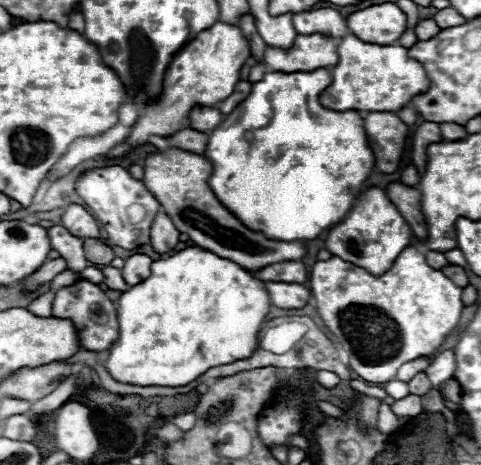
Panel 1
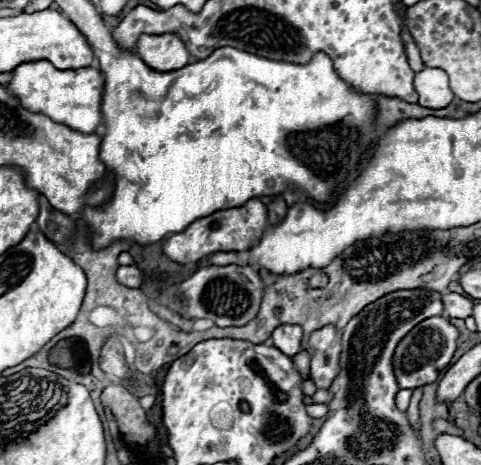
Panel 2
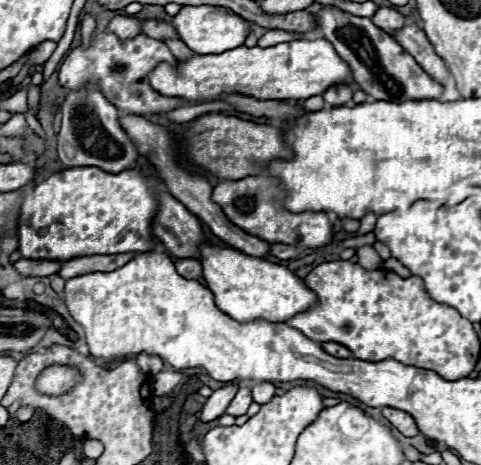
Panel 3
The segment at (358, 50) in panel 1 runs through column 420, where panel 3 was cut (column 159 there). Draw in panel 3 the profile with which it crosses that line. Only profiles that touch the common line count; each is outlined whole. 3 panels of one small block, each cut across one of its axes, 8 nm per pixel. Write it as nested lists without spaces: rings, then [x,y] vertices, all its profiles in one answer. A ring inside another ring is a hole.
[[[324,38],[290,40],[270,48],[238,46],[222,54],[196,54],[176,68],[160,64],[148,78],[162,96],[178,96],[190,102],[214,100],[220,94],[246,94],[258,100],[306,100],[324,94],[330,86],[354,84],[350,66]]]

